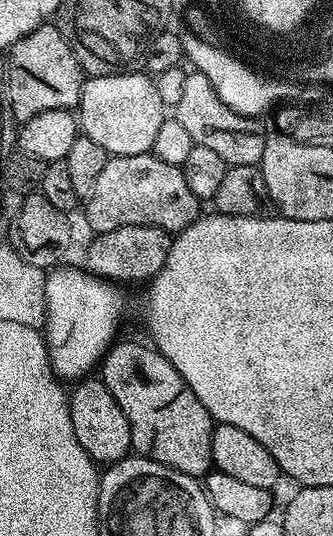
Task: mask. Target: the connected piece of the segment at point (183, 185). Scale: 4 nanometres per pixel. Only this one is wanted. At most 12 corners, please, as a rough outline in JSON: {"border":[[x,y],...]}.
{"border":[[110,156],[85,197],[94,234],[200,215],[181,167]]}

